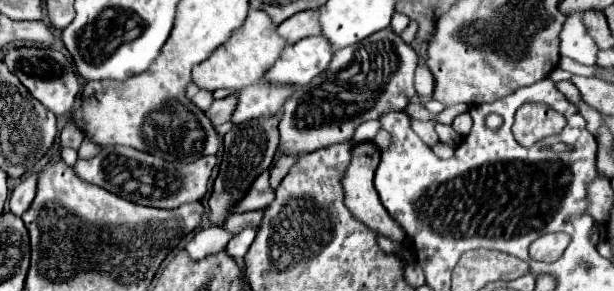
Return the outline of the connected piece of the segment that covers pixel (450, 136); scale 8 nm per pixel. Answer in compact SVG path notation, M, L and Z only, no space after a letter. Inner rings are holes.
M436 125L436 133L438 133L440 141L450 147L458 147L458 143L462 141L462 137L450 125Z

